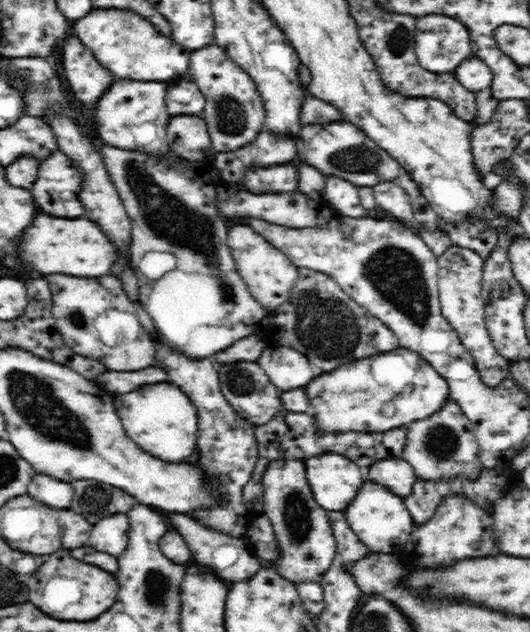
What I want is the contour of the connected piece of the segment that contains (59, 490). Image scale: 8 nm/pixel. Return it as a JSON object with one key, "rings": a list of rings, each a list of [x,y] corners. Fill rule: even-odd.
{"rings":[[[36,474],[27,489],[32,498],[56,509],[68,509],[74,496],[71,483],[48,475]]]}

